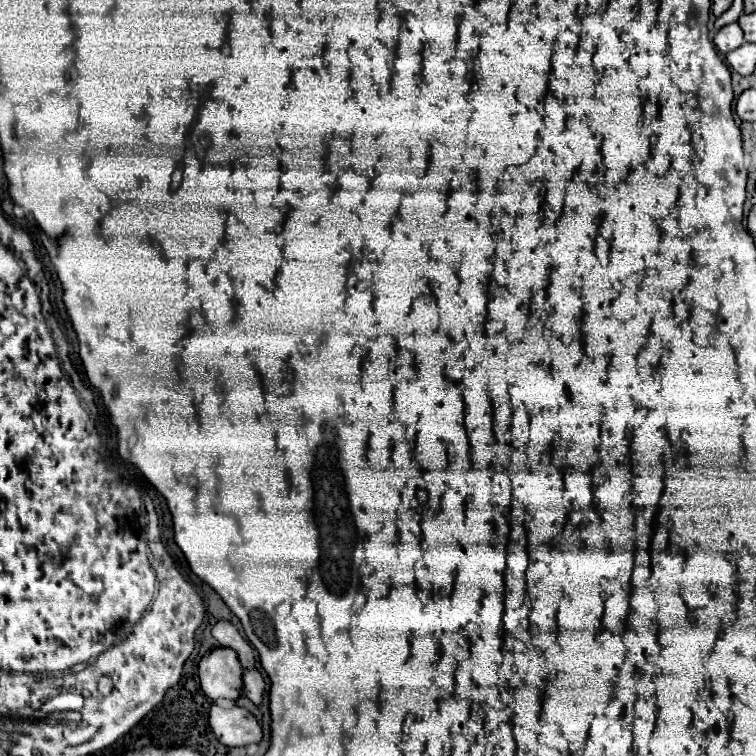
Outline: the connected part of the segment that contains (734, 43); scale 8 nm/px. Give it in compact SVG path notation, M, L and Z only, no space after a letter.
M738 22L728 24L722 30L718 30L718 34L714 36L714 44L722 54L728 54L728 52L736 50L738 46L742 46L744 36L742 36L742 28L738 26Z

